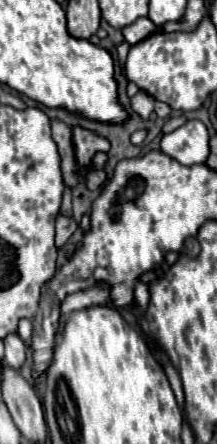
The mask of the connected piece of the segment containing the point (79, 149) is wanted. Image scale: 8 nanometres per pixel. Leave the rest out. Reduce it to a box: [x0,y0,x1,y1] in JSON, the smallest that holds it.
[72,126,110,166]

